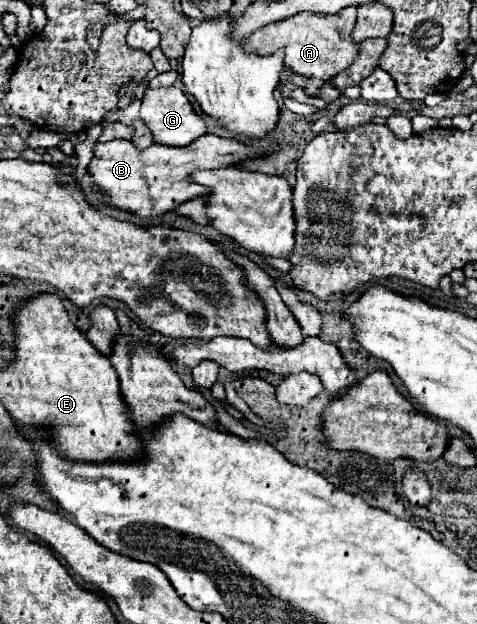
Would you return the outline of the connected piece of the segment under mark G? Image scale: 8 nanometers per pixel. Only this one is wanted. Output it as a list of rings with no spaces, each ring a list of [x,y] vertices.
[[[156,88],[144,90],[144,98],[142,98],[142,108],[140,108],[140,118],[142,122],[150,128],[152,138],[156,144],[164,144],[164,146],[188,146],[190,142],[194,142],[196,138],[200,138],[202,134],[206,134],[206,124],[202,122],[202,118],[194,112],[190,100],[186,98],[186,94],[176,88]]]

